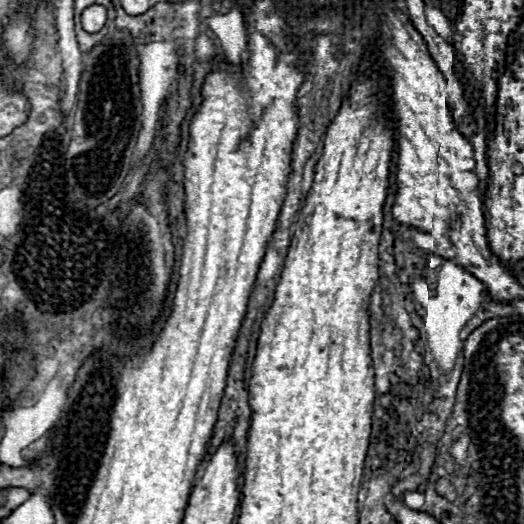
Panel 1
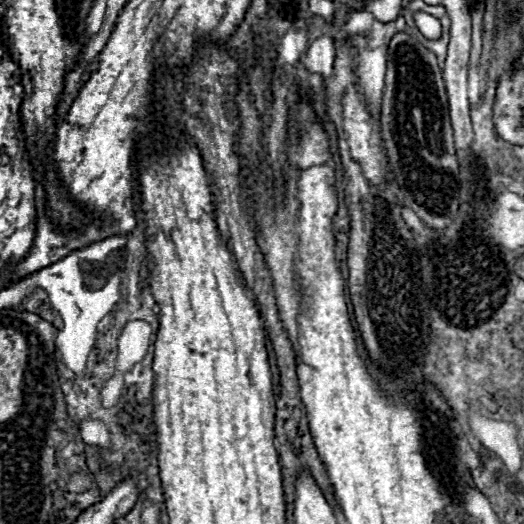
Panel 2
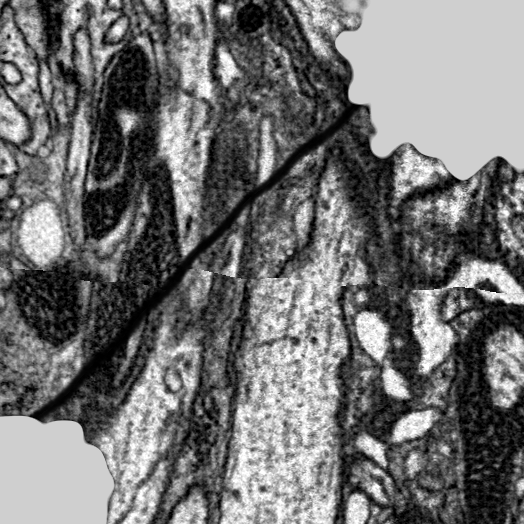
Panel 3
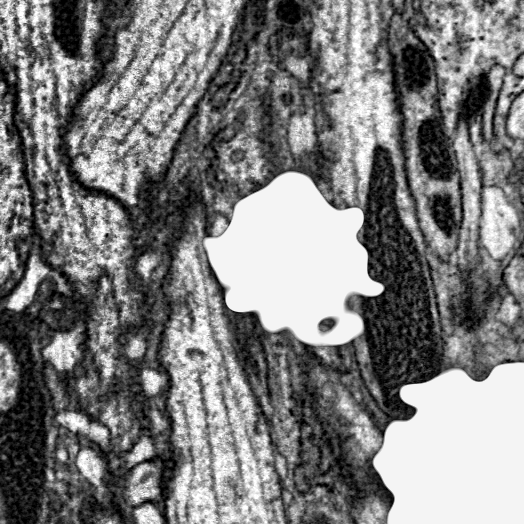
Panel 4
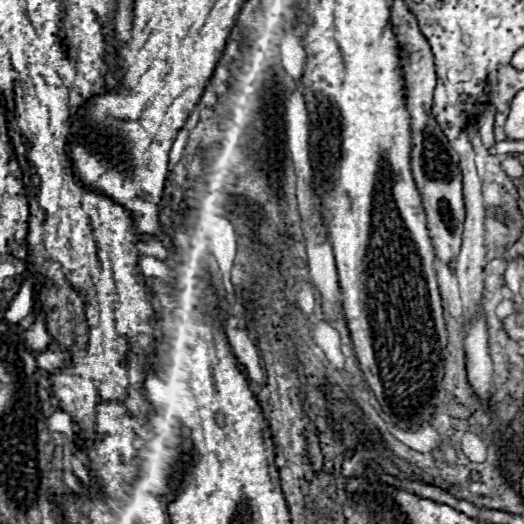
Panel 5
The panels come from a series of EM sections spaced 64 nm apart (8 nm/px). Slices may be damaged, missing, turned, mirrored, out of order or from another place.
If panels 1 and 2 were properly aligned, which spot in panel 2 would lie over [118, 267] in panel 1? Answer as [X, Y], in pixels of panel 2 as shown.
[407, 276]

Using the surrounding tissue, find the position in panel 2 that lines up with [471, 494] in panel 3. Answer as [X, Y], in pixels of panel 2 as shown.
[38, 498]

